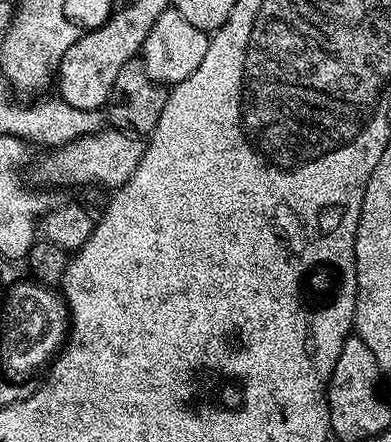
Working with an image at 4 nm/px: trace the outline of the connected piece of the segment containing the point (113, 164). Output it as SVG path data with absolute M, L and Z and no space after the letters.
M109 128L93 135L84 135L74 142L49 150L38 165L39 175L56 185L110 185L121 187L133 175L144 156L145 140L131 132Z

